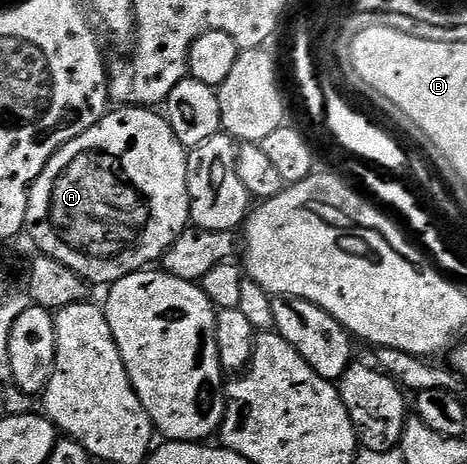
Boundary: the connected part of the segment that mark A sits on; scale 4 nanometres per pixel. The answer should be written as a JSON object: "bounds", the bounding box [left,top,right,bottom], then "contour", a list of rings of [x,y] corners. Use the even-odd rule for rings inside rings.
{"bounds":[25,107,191,287],"contour":[[[150,107],[115,108],[113,111],[107,112],[106,116],[101,117],[88,131],[84,131],[84,135],[72,139],[63,149],[56,151],[56,155],[52,155],[52,159],[44,167],[41,175],[35,179],[33,187],[30,188],[25,232],[30,233],[35,247],[38,248],[37,252],[41,256],[51,257],[64,263],[64,267],[79,273],[91,286],[109,287],[115,281],[161,262],[162,256],[170,250],[172,243],[176,243],[176,239],[180,239],[182,232],[191,224],[187,156],[186,146],[180,143],[180,139],[176,139],[172,127],[161,112]]]}

